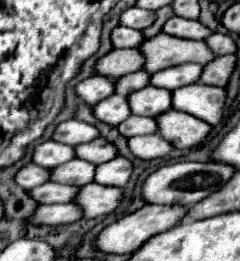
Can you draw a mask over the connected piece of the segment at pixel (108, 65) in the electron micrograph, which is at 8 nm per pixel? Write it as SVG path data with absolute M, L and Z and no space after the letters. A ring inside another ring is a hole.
M113 49L97 63L97 75L119 79L123 75L141 71L145 65L145 55L139 49Z

